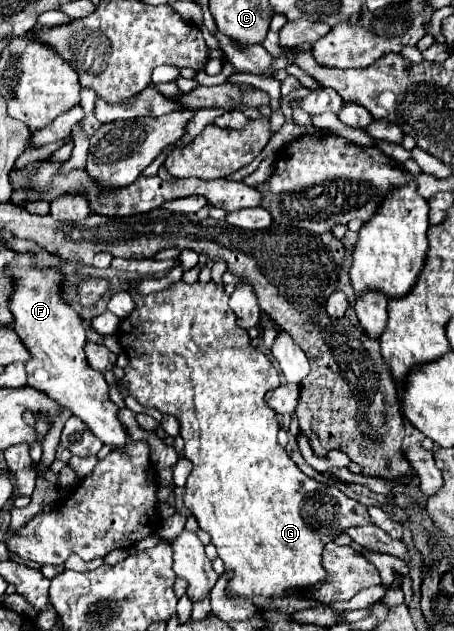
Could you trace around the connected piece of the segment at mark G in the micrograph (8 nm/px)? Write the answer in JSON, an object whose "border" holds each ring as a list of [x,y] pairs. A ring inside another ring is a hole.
{"border":[[[176,282],[168,290],[154,292],[154,294],[148,294],[144,298],[134,292],[134,286],[128,292],[132,294],[132,298],[136,302],[136,308],[134,308],[134,312],[126,320],[120,322],[120,328],[118,328],[120,344],[122,344],[124,352],[130,358],[130,364],[124,368],[126,376],[124,376],[122,384],[128,386],[130,396],[136,398],[144,408],[156,408],[162,414],[174,414],[180,420],[180,434],[182,434],[182,438],[186,442],[184,444],[184,458],[188,458],[194,464],[194,468],[192,468],[192,472],[188,476],[188,482],[186,482],[184,504],[196,516],[198,526],[204,532],[210,534],[210,540],[216,546],[218,556],[222,558],[226,572],[232,572],[232,578],[228,580],[226,592],[232,598],[248,598],[248,600],[254,600],[256,596],[264,596],[264,598],[284,598],[286,596],[286,598],[292,598],[292,596],[300,596],[300,594],[308,592],[312,586],[316,586],[318,582],[322,582],[326,578],[326,570],[322,566],[324,546],[328,542],[332,542],[334,536],[346,532],[350,526],[370,524],[370,516],[366,514],[366,506],[362,506],[360,502],[348,498],[336,484],[332,484],[332,482],[322,484],[322,482],[306,476],[292,462],[292,458],[288,456],[288,452],[278,444],[278,440],[276,440],[278,420],[276,420],[274,410],[268,408],[266,402],[264,402],[264,394],[268,390],[274,390],[274,388],[280,386],[278,372],[272,366],[272,362],[260,350],[254,350],[250,346],[248,332],[236,326],[236,314],[228,308],[228,296],[226,296],[224,288],[218,288],[214,282],[208,282],[208,284],[200,284],[200,282],[194,282],[194,284]]]}

